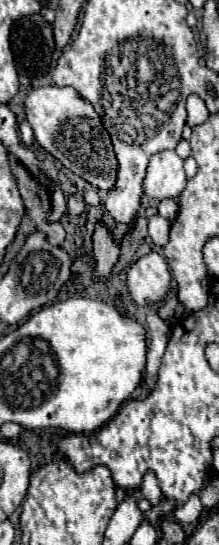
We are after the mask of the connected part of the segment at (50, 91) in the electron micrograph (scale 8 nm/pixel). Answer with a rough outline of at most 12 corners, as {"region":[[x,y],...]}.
{"region":[[73,87],[25,97],[37,143],[97,189],[117,159],[93,105]]}

